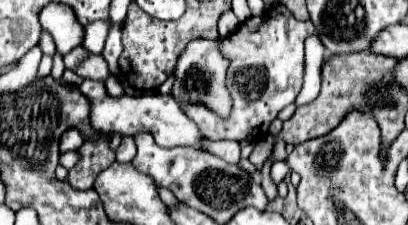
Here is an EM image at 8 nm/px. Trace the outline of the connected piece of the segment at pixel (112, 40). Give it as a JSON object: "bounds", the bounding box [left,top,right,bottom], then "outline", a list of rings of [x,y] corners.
{"bounds":[104,22,123,75],"outline":[[[111,22],[111,27],[105,41],[104,58],[113,75],[118,75],[120,72],[118,60],[123,51],[121,28],[122,24]]]}

